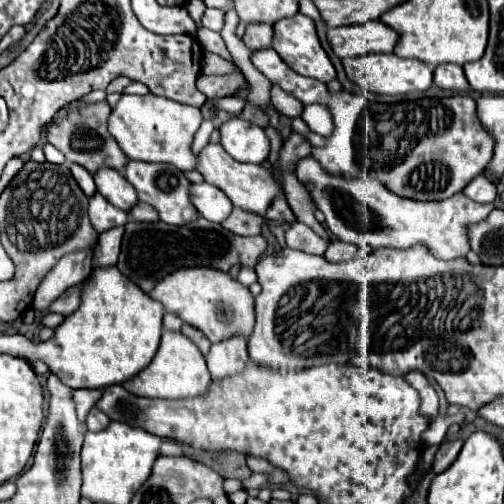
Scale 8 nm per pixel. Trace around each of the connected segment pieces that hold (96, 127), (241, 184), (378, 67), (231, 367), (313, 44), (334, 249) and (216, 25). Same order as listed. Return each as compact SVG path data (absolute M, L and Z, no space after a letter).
M96 102L78 110L72 110L60 124L48 126L48 142L52 142L68 162L76 162L84 166L90 174L96 174L100 168L114 168L122 172L122 166L126 166L126 154L122 154L120 146L114 142L114 136L108 132L108 116L110 116L108 102Z
M208 144L198 154L198 170L202 172L204 180L208 184L214 184L216 188L220 188L236 208L242 208L242 210L258 214L258 216L264 216L266 210L270 208L270 202L274 202L274 198L278 198L278 194L282 194L278 180L274 178L274 174L268 168L264 168L262 164L238 162L220 144Z
M364 54L356 58L344 58L342 60L344 70L352 82L362 86L368 92L374 94L408 94L408 92L424 92L432 86L432 68L424 62L408 60L408 58L398 58L396 54Z
M234 336L218 344L212 344L210 352L206 354L206 362L212 380L224 380L234 374L240 374L248 362L246 340L242 336Z
M296 14L292 18L284 18L274 24L274 50L294 72L298 72L302 76L310 76L320 82L330 82L336 78L336 70L318 40L316 24L312 18L308 18L304 14Z
M332 240L328 250L326 250L326 258L332 260L332 262L340 262L340 260L350 260L358 254L358 248L352 246L352 244L346 244L342 240Z
M208 8L202 16L202 24L208 28L208 30L214 30L214 32L220 32L222 26L224 26L224 10L216 10L216 8Z

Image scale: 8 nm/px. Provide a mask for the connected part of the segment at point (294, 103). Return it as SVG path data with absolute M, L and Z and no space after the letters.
M272 86L272 104L276 106L278 112L282 112L282 114L286 114L290 118L300 116L302 108L304 108L302 102L298 102L294 96L282 92L278 86Z

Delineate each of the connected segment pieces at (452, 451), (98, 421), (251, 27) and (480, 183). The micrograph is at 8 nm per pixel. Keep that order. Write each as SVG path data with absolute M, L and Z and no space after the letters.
M456 439L450 442L443 442L440 450L436 452L432 463L432 469L436 474L442 473L456 460L464 441Z
M90 410L86 424L88 424L90 432L100 432L100 430L106 430L110 426L110 418L98 410Z
M248 24L242 40L250 50L272 48L272 26L270 24Z
M480 174L464 188L464 194L474 202L494 202L496 186L484 174Z

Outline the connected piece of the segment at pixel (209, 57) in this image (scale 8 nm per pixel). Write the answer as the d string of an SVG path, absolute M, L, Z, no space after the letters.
M204 52L202 56L202 74L212 74L212 76L224 76L224 74L232 74L236 64L230 64L228 60L212 54L212 52Z

